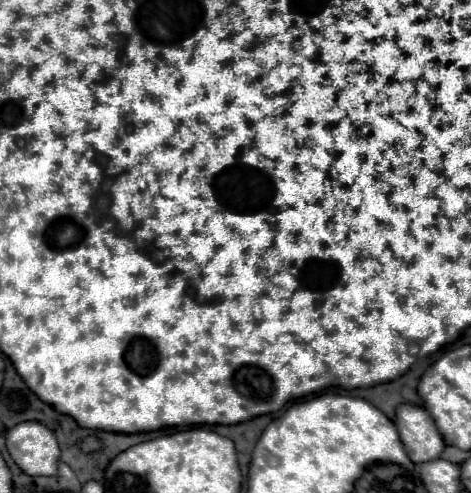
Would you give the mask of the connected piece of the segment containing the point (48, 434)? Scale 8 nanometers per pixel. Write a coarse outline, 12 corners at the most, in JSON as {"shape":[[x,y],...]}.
{"shape":[[39,422],[7,430],[7,450],[29,476],[57,472],[59,444]]}

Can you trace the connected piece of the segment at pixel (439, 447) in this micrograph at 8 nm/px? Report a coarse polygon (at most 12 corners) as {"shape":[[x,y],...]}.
{"shape":[[415,404],[397,406],[395,426],[415,464],[439,458],[445,442]]}

